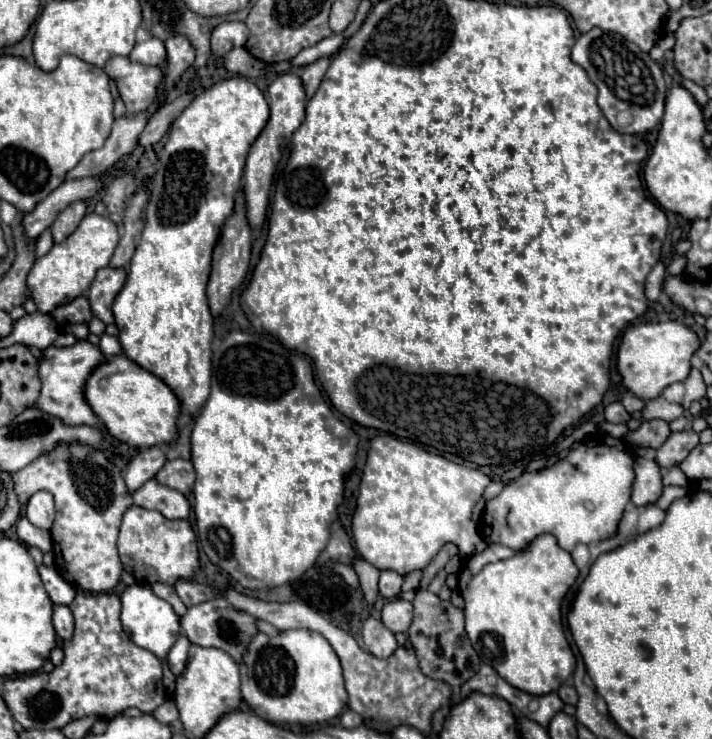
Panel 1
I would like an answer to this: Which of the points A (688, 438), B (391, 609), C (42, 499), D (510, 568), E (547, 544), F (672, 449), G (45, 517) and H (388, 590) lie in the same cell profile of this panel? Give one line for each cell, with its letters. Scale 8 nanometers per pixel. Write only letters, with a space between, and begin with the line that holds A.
A F
B
C G
D E
H

